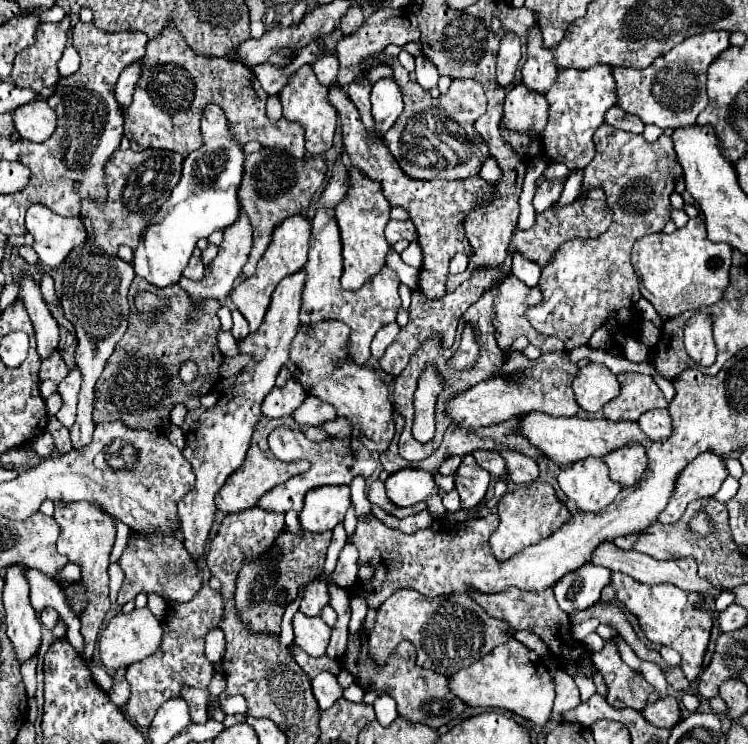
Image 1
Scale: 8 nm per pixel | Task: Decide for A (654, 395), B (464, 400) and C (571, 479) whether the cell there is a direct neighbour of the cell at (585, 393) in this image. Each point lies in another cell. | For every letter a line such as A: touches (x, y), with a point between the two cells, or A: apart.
A: touches (614, 396)
B: touches (572, 389)
C: apart

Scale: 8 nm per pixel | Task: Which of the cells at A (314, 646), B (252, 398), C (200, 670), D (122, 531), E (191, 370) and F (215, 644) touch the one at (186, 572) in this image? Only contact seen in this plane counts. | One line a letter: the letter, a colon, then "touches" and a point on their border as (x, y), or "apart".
A: apart
B: touches (186, 549)
C: touches (188, 600)
D: touches (125, 546)
E: apart
F: apart

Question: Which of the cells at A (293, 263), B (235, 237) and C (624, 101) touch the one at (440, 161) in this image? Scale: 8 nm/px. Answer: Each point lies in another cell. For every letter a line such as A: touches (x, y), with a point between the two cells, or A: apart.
A: apart
B: apart
C: apart

